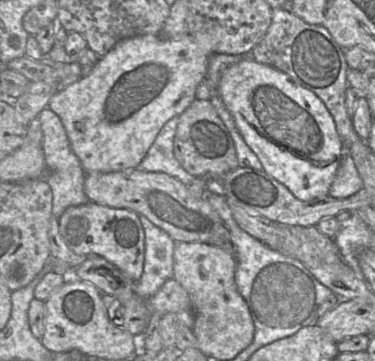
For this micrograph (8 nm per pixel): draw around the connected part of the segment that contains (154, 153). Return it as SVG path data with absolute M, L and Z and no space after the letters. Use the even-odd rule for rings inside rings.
M178 117L165 123L137 169L167 174L186 185L196 198L207 199L211 193L206 190L205 182L189 174L174 156L173 145L177 124Z

